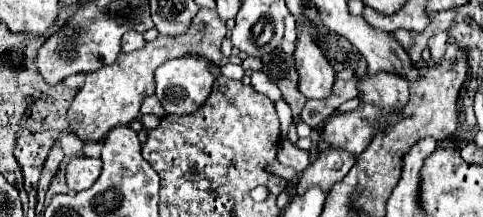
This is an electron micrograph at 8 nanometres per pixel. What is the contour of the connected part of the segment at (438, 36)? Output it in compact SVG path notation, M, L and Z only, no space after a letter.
M437 31L431 39L429 39L429 49L431 49L431 57L435 63L439 63L439 59L443 59L443 51L445 51L445 45L447 45L447 31Z

